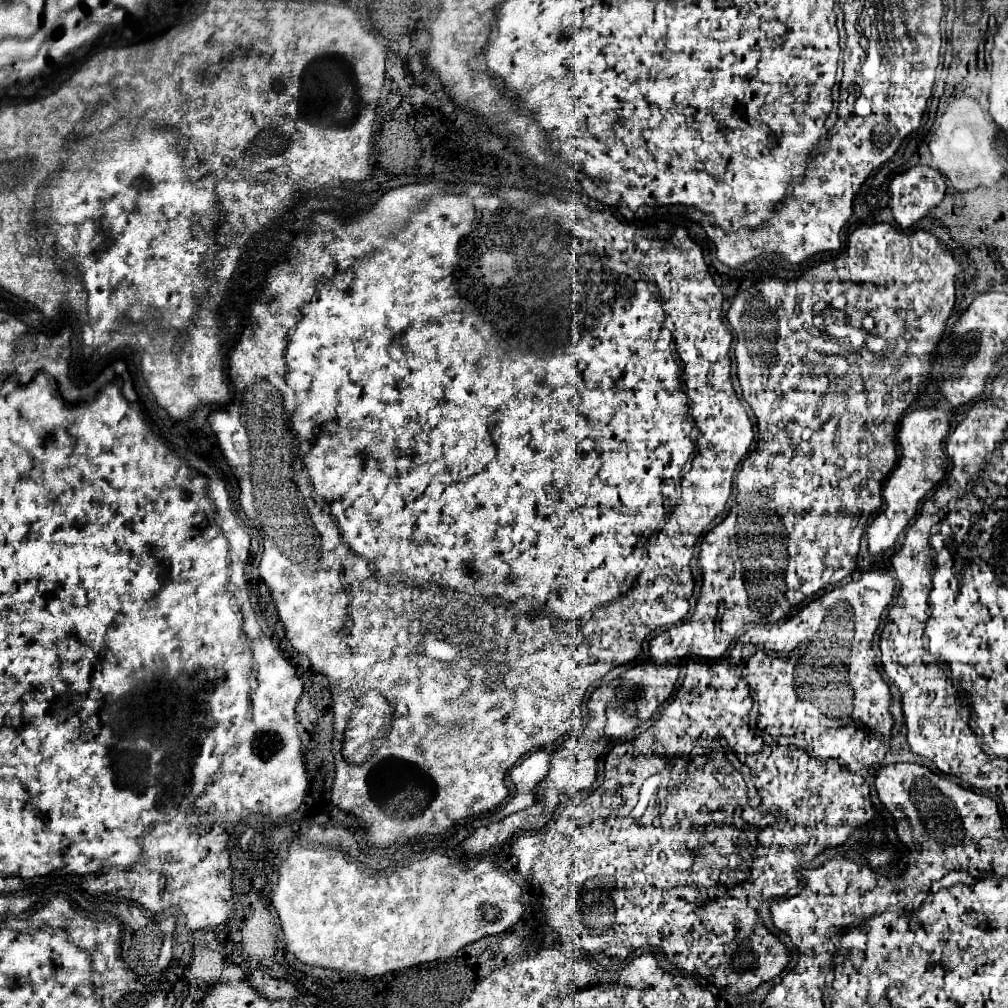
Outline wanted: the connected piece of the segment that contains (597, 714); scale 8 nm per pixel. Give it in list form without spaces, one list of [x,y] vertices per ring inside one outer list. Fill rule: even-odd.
[[[620,679],[612,681],[612,685],[602,685],[600,689],[596,689],[590,697],[588,709],[590,709],[590,719],[588,725],[584,725],[586,731],[586,739],[568,739],[558,751],[554,751],[550,755],[550,769],[548,775],[538,783],[538,787],[546,787],[546,789],[556,789],[560,795],[564,797],[572,797],[576,793],[588,791],[594,781],[596,781],[596,759],[600,759],[600,755],[606,751],[606,747],[610,745],[610,739],[604,735],[604,725],[606,725],[606,707],[608,705],[616,705],[616,695],[614,689],[616,685],[620,685]]]

